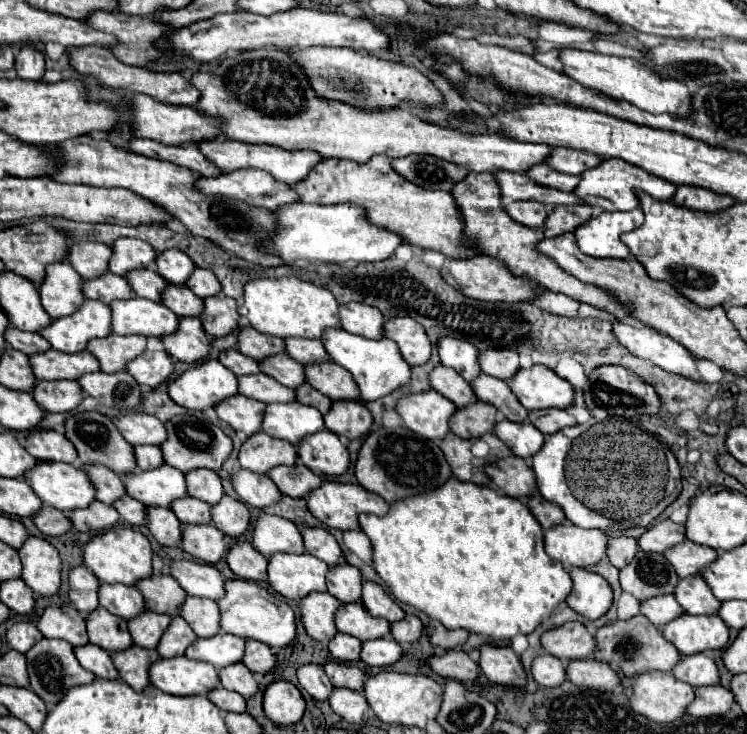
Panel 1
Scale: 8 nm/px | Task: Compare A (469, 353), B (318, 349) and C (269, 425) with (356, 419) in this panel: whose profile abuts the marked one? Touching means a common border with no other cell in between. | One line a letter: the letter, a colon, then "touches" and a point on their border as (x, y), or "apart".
A: apart
B: apart
C: touches (323, 421)

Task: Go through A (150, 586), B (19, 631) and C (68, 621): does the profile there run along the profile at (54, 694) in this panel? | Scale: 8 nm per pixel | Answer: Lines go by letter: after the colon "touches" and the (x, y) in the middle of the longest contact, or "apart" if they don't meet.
A: apart
B: touches (34, 645)
C: touches (61, 639)

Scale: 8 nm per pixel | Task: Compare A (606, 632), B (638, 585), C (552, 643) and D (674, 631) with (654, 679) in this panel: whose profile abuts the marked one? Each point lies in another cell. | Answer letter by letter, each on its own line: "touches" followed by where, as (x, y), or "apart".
A: touches (652, 671)
B: apart
C: apart
D: apart

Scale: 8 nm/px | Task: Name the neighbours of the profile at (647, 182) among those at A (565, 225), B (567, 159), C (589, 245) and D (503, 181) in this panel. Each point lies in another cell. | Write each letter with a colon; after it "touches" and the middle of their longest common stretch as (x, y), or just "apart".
A: touches (589, 205)
B: touches (591, 166)
C: touches (618, 210)
D: touches (576, 196)

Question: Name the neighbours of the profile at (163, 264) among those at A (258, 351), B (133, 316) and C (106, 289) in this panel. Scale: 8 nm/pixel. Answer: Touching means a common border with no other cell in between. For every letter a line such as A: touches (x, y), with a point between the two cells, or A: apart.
A: apart
B: apart
C: apart

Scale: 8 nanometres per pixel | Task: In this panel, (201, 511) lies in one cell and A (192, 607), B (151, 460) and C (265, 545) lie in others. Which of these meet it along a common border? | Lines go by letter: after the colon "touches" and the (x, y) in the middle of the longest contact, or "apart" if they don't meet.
A: apart
B: apart
C: apart

